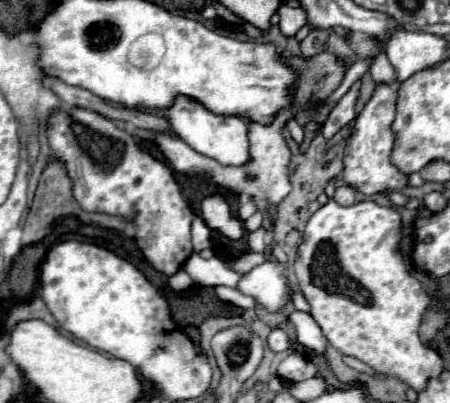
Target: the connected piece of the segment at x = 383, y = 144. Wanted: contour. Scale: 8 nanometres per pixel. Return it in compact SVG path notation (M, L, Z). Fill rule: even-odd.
M378 83L370 101L356 117L354 131L344 147L344 181L362 191L364 195L374 195L388 189L396 191L408 185L408 175L402 173L390 161L390 153L396 141L396 135L392 131L392 123L396 117L396 97L398 97L398 85Z

